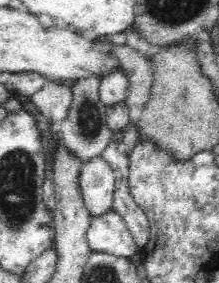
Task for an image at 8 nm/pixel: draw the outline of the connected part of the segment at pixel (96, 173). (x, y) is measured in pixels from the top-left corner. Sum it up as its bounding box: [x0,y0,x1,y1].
[79,157,116,218]

